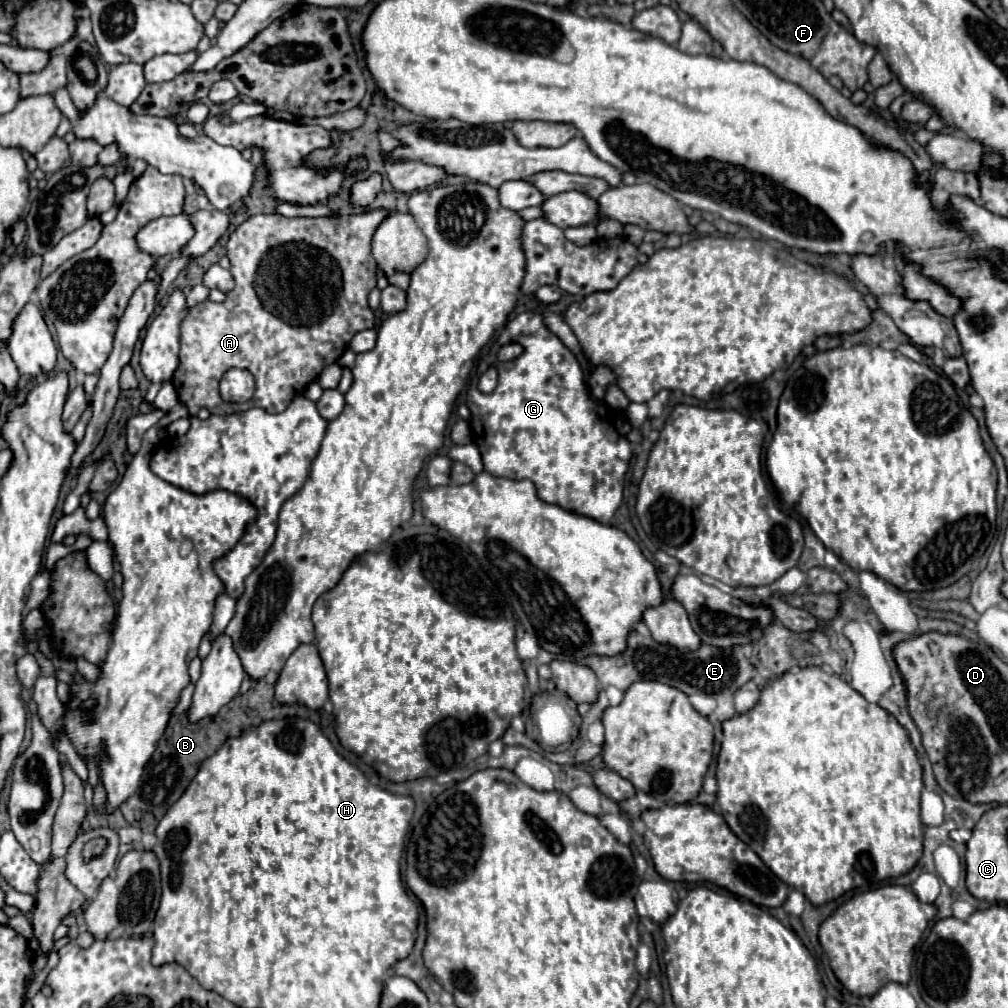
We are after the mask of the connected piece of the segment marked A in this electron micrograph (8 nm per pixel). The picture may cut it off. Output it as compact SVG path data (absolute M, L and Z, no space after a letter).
M388 209L322 219L288 219L272 213L252 215L236 227L226 243L232 263L230 273L236 281L234 291L230 291L222 303L198 303L182 321L180 365L172 383L190 415L196 415L202 407L210 413L224 415L226 403L220 397L218 385L222 375L234 367L250 371L256 381L252 401L242 407L262 407L268 413L280 413L320 375L326 363L334 363L346 351L346 341L350 341L352 335L374 327L374 313L368 307L368 293L376 287L376 261L370 253L370 239L388 215Z

